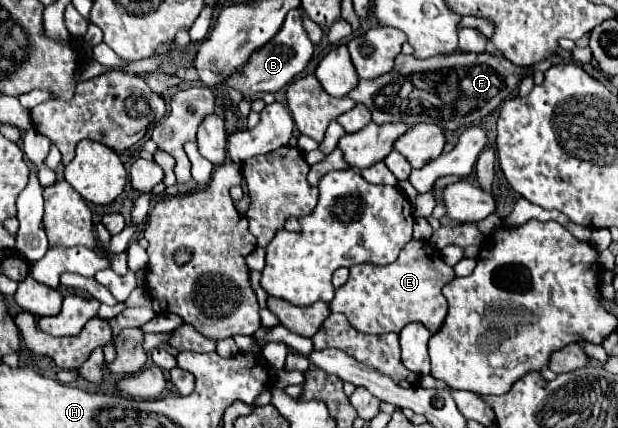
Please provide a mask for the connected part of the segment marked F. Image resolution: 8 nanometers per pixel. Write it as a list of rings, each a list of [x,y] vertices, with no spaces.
[[[450,53],[416,59],[414,55],[398,55],[392,71],[376,79],[360,79],[348,93],[356,103],[364,103],[376,125],[384,123],[434,123],[448,131],[458,131],[470,123],[480,121],[494,111],[502,101],[514,97],[520,81],[534,71],[548,71],[552,63],[540,61],[532,67],[510,63],[498,53]]]

